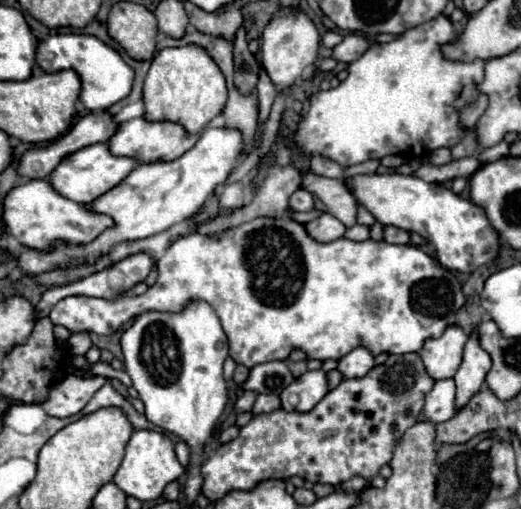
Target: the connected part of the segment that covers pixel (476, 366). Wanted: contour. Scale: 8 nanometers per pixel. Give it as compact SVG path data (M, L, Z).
M470 336L464 346L464 360L454 376L456 382L456 406L462 408L482 386L486 372L490 370L490 356L478 344L478 338Z

